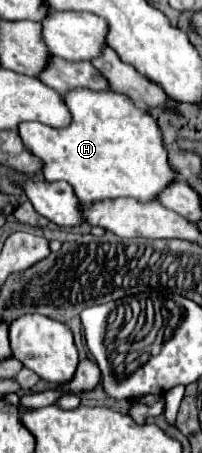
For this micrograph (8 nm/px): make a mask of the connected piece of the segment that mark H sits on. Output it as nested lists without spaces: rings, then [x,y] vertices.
[[[74,90],[62,96],[72,112],[72,124],[68,128],[50,128],[40,122],[22,122],[18,126],[20,138],[24,146],[38,156],[44,162],[44,178],[48,182],[66,180],[78,200],[82,204],[92,204],[98,200],[108,198],[120,198],[120,196],[132,196],[140,202],[154,202],[158,198],[158,192],[168,188],[174,180],[180,178],[180,174],[170,166],[168,152],[162,142],[162,132],[156,124],[156,120],[144,112],[138,104],[134,104],[130,98],[108,90],[108,92],[92,92],[92,90]]]

